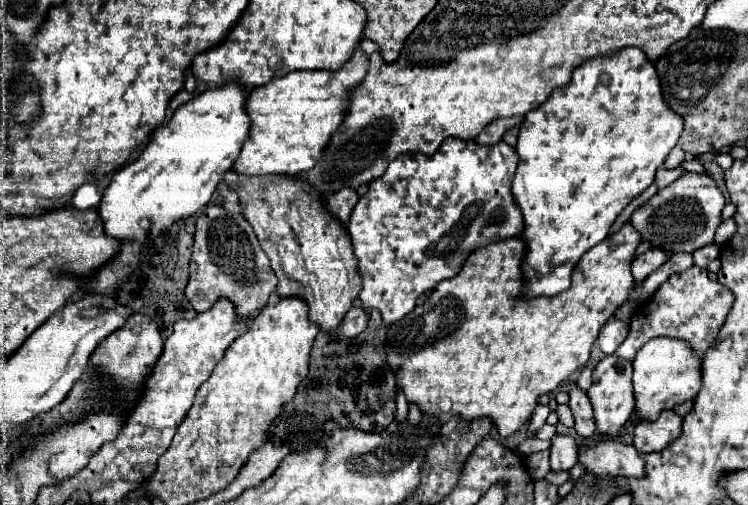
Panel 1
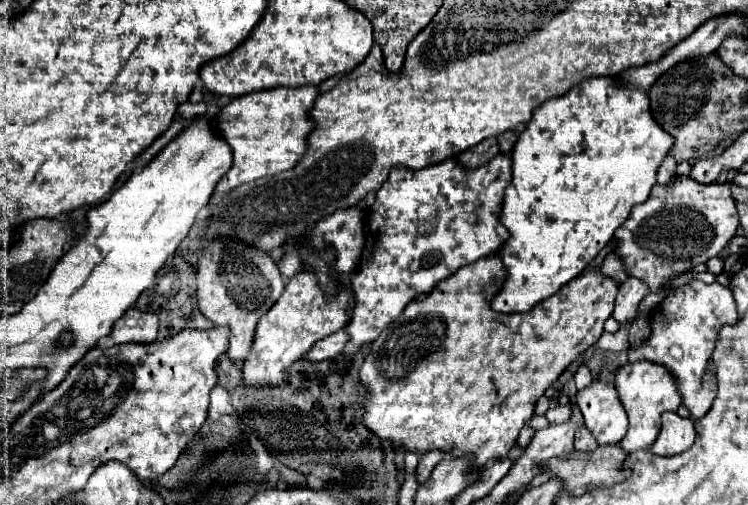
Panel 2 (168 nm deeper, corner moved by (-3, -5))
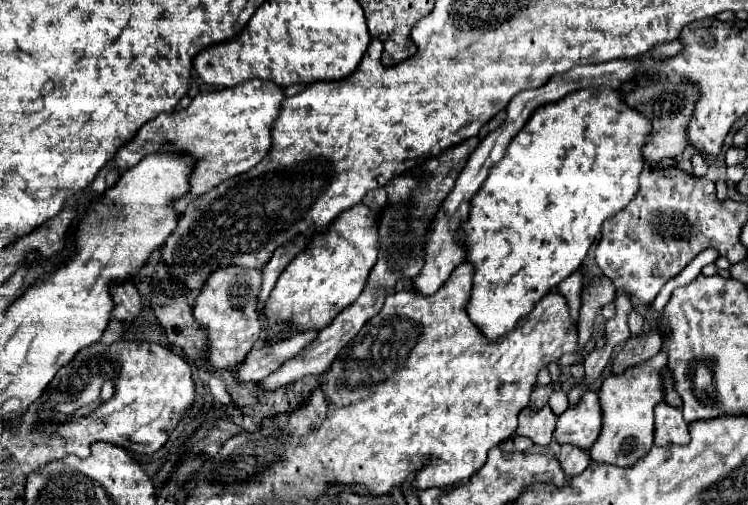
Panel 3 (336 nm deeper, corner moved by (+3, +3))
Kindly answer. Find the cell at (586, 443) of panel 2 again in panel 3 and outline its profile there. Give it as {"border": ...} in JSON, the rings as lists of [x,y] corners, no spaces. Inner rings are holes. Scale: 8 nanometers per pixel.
{"border":[[[563,444],[561,454],[559,454],[559,462],[561,462],[567,478],[573,478],[589,466],[591,458],[589,458],[587,450],[583,450],[579,446],[573,446],[573,444]]]}

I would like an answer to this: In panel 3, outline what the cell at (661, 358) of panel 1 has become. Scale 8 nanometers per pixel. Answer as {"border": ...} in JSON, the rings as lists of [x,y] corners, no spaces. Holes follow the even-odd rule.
{"border":[[[665,354],[653,356],[649,362],[627,368],[623,374],[611,374],[605,378],[599,400],[603,408],[603,430],[597,444],[591,446],[589,456],[595,462],[607,462],[615,466],[631,466],[653,446],[653,408],[665,398]]]}

